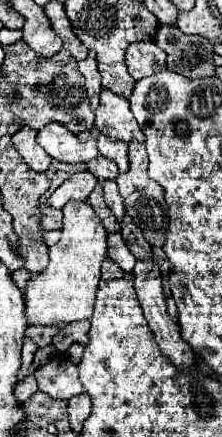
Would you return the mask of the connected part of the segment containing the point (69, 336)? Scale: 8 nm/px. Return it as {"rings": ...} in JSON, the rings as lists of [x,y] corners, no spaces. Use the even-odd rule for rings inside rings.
{"rings":[[[75,321],[65,325],[55,337],[53,337],[53,345],[59,351],[67,351],[73,343],[81,343],[87,345],[89,343],[89,321]]]}

